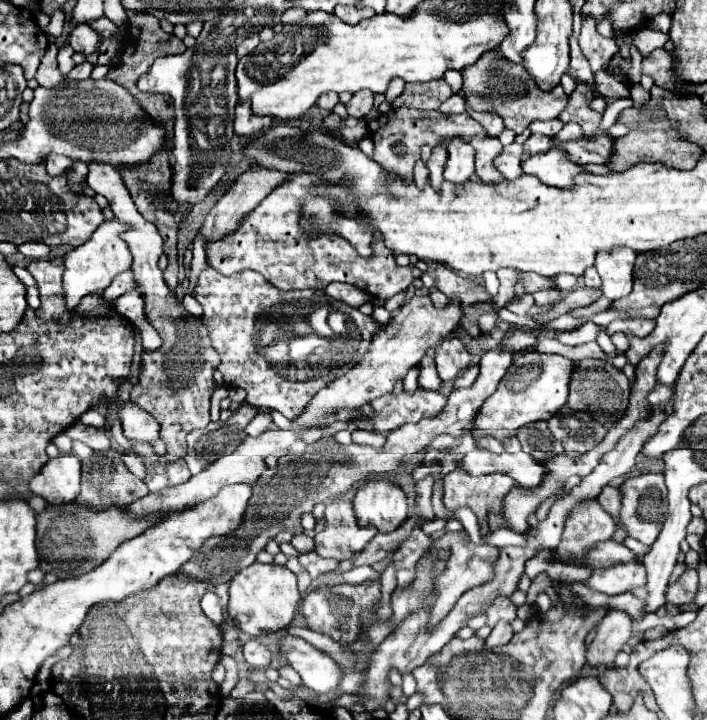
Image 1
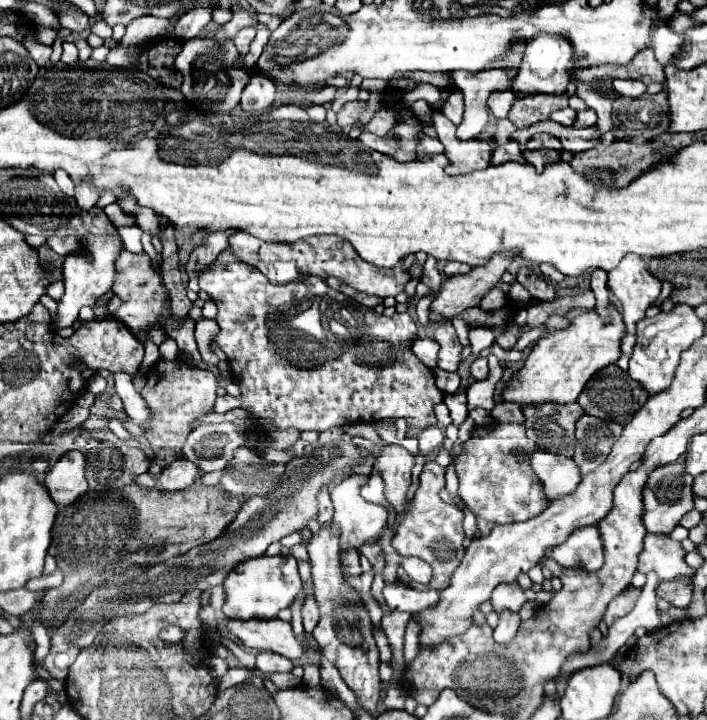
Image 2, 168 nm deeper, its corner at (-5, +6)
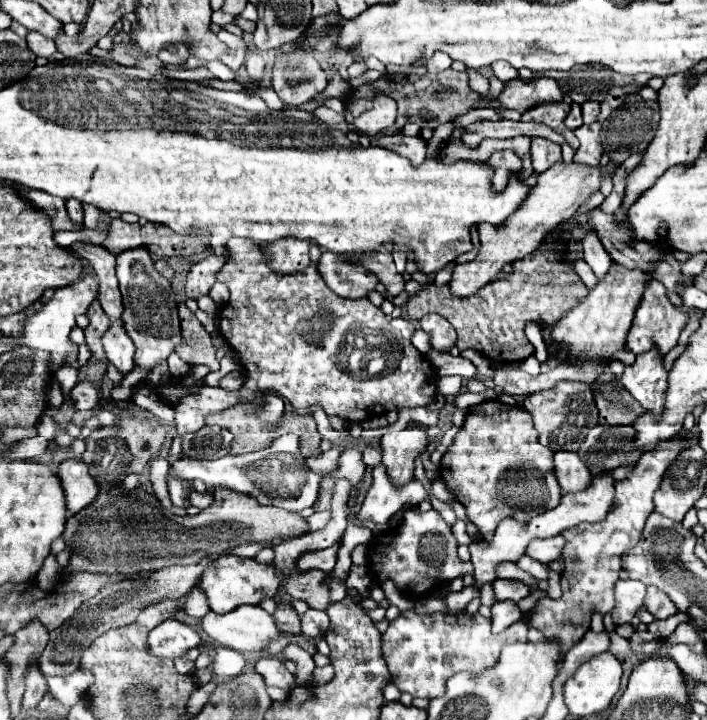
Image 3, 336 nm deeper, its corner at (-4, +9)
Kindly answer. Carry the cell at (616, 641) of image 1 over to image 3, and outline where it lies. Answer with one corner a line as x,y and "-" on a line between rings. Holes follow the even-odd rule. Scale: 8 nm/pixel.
618,580
616,582
616,606
612,610
614,624
630,622
636,610
644,604
646,584
638,580

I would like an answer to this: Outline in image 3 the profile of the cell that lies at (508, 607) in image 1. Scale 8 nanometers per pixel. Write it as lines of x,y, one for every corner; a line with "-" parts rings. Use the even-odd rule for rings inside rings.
494,580
494,592
496,592
496,600
520,602
532,592
532,588
522,580

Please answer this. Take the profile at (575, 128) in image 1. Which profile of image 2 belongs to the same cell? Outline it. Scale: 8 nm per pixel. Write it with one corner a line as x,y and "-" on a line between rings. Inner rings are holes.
585,109
585,111
579,111
577,113
577,119
575,119
575,127
591,127
597,123
597,115
593,109

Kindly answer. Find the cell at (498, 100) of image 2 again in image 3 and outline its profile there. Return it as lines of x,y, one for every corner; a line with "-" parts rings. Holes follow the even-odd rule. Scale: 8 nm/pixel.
498,62
498,64
494,64
492,70
494,70
494,74
496,74
502,82
510,82
510,80
518,78
518,70
512,68
512,66
506,64
506,62

